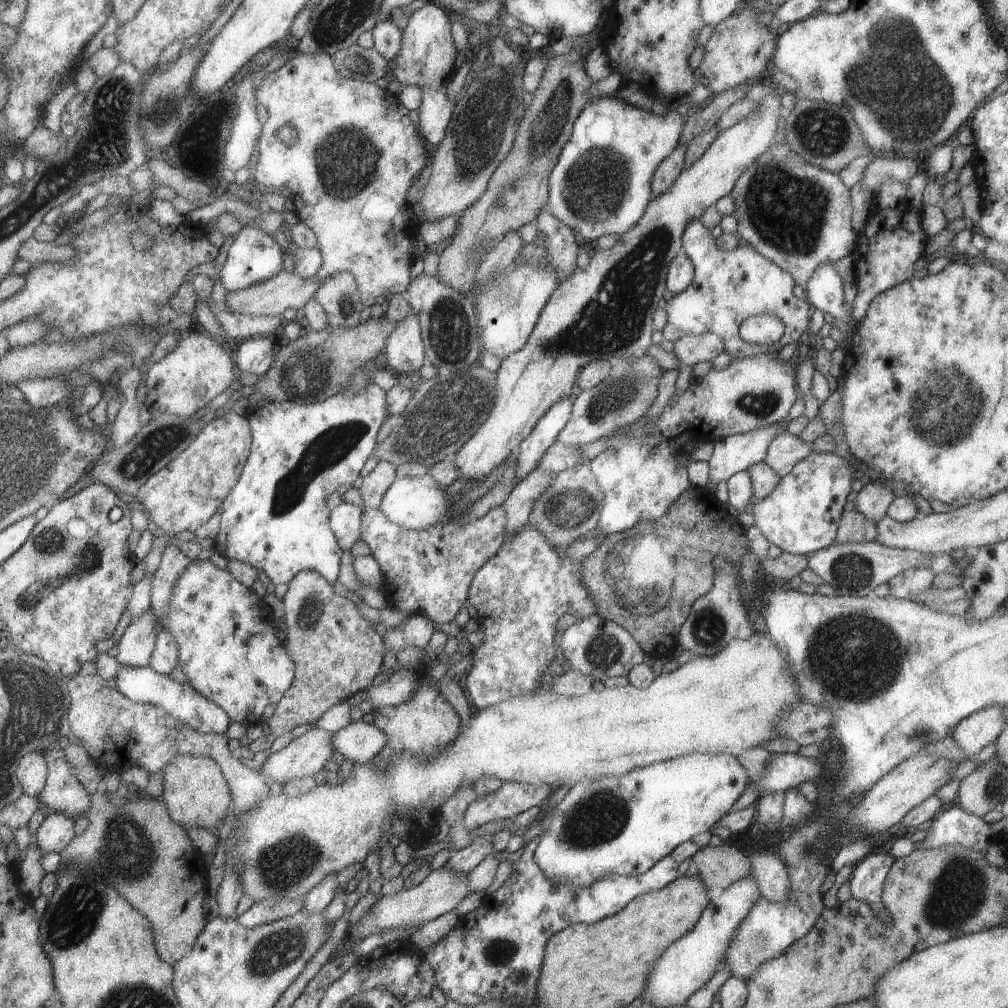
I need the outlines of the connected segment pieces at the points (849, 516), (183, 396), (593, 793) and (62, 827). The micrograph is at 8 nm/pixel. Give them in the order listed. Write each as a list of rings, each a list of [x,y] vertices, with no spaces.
[[[852,505],[843,509],[834,544],[869,542],[877,538],[877,524],[864,518]]]
[[[191,333],[178,340],[176,348],[149,367],[146,373],[143,402],[149,410],[191,417],[203,411],[212,399],[236,381],[238,372],[219,339],[209,334]]]
[[[689,753],[635,768],[621,776],[582,778],[543,820],[537,821],[544,831],[537,837],[533,860],[547,880],[554,884],[563,882],[567,886],[589,886],[609,874],[639,876],[660,858],[669,855],[677,844],[704,830],[709,831],[719,818],[731,811],[733,804],[742,799],[747,779],[739,760],[723,753]]]
[[[48,812],[35,832],[35,844],[41,857],[49,851],[61,854],[73,837],[74,820],[60,812]]]

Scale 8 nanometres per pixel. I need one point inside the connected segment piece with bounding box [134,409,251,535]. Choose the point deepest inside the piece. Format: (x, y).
(183, 495)

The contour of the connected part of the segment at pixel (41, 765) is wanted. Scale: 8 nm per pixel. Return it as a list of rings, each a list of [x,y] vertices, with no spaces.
[[[33,752],[18,761],[16,778],[23,794],[38,798],[46,780],[47,768],[43,753]]]

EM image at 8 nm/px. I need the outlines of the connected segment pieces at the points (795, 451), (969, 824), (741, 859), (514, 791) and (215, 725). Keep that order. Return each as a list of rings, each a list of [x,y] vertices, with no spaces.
[[[787,430],[769,442],[769,448],[762,461],[769,468],[773,468],[777,476],[782,477],[795,466],[796,462],[807,458],[810,452],[813,452],[810,443],[803,442],[798,435],[793,435]]]
[[[950,804],[931,820],[931,826],[921,842],[922,848],[959,844],[985,853],[988,845],[993,843],[994,836],[988,832],[988,825],[979,816],[967,814],[961,808]]]
[[[731,840],[716,847],[705,845],[688,860],[695,864],[697,876],[709,889],[725,890],[751,872],[749,858],[737,850]]]
[[[501,782],[499,790],[478,796],[463,812],[463,826],[473,830],[487,822],[511,819],[537,804],[545,803],[550,788],[547,784],[531,785],[521,782]]]
[[[120,666],[110,684],[129,701],[146,703],[162,709],[168,716],[179,720],[200,734],[224,735],[229,727],[229,718],[219,706],[195,693],[195,690],[192,690],[187,683],[179,684],[179,682],[171,680],[168,675],[154,672],[150,667],[121,668]]]

